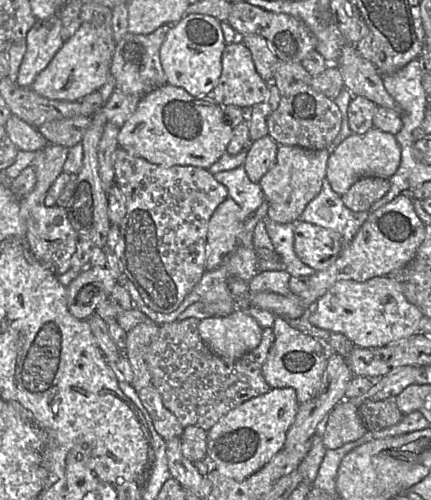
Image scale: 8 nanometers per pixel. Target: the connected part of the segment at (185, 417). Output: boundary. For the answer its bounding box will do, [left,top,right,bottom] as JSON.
[142,318,275,431]

